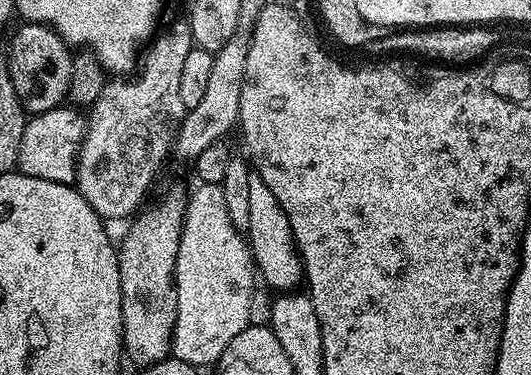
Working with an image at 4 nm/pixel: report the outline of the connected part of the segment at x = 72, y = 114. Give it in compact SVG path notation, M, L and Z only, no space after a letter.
M62 104L42 114L32 115L23 128L17 170L27 176L35 176L39 180L70 185L77 176L77 157L85 139L86 121L86 115L69 104Z

